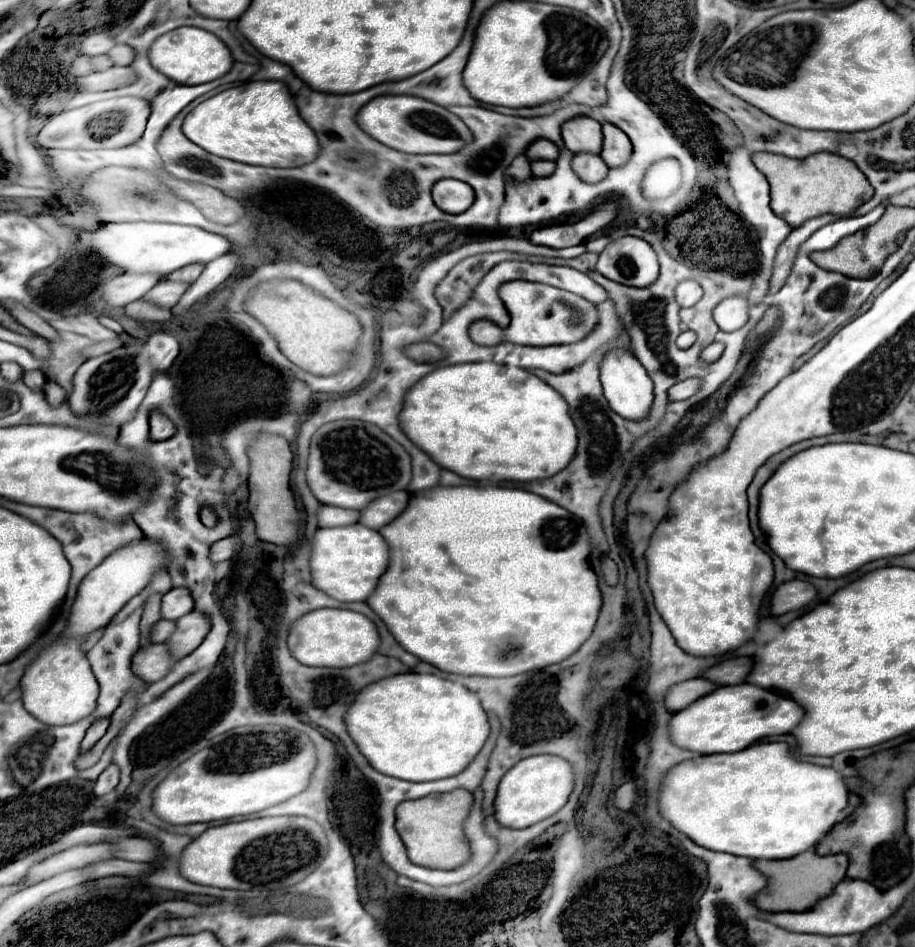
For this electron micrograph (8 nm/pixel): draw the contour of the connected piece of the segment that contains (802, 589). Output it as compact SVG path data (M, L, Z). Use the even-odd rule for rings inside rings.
M800 579L786 581L772 595L772 613L782 615L782 613L788 613L788 611L804 609L816 597L818 597L818 591L812 583L800 581Z

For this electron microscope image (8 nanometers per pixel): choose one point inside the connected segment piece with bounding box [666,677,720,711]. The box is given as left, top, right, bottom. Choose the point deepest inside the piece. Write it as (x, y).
(684, 694)

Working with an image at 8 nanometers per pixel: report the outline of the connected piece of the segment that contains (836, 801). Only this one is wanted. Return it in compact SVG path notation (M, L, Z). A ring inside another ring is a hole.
M756 743L740 753L722 753L722 755L704 755L692 761L684 761L680 765L676 765L674 769L668 771L668 775L664 777L662 789L660 789L660 813L684 835L688 835L692 841L700 843L702 847L708 847L712 851L724 851L724 853L732 853L732 855L742 855L742 857L750 857L750 859L790 859L802 851L806 851L808 847L814 847L836 823L844 821L848 817L848 785L844 781L844 775L838 773L832 767L820 767L814 763L806 763L806 761L798 761L796 757L792 757L788 743Z

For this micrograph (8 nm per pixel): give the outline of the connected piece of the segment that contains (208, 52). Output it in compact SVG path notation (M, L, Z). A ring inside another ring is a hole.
M180 27L180 29L164 33L152 43L148 57L150 57L150 63L160 73L164 73L168 79L180 85L200 85L200 83L220 79L234 65L232 53L226 47L226 43L218 39L216 35L198 27Z

